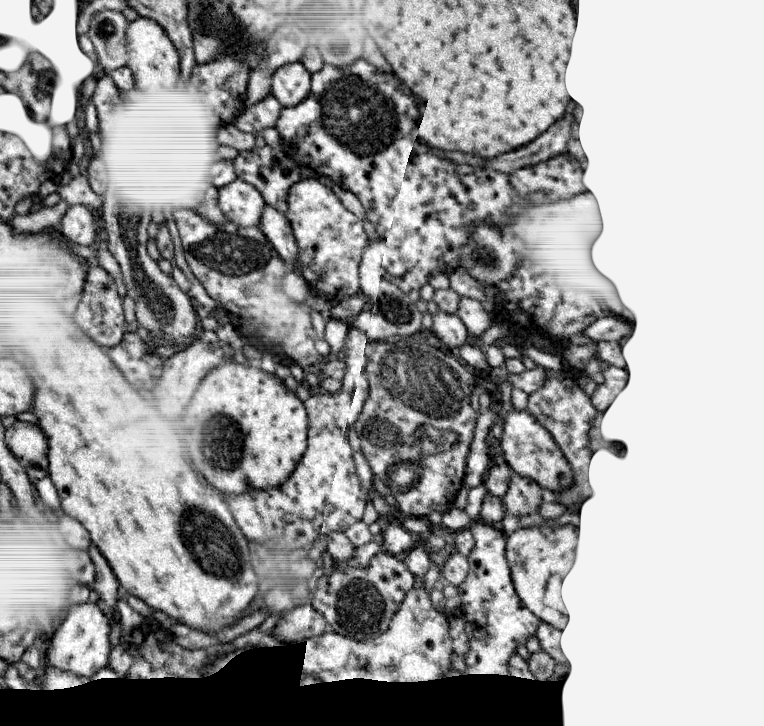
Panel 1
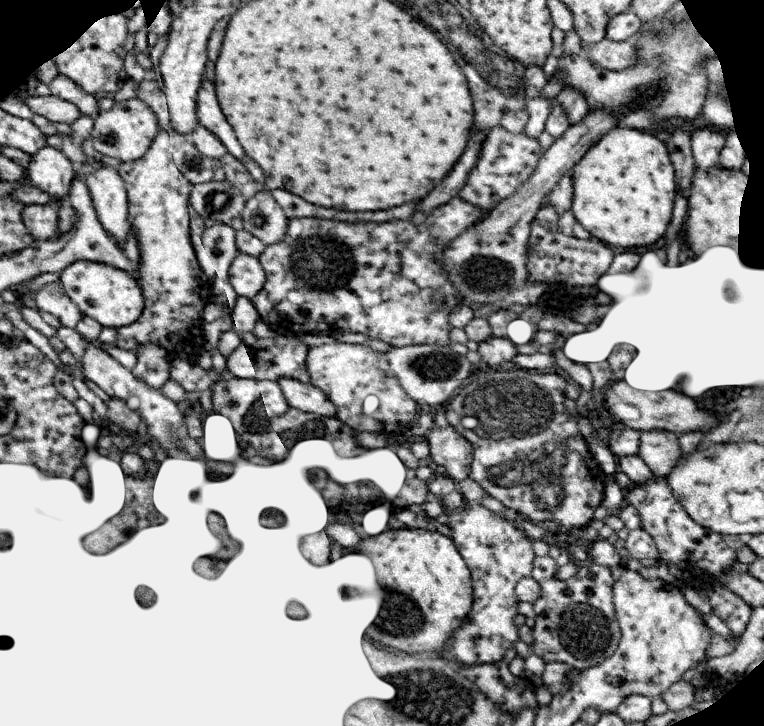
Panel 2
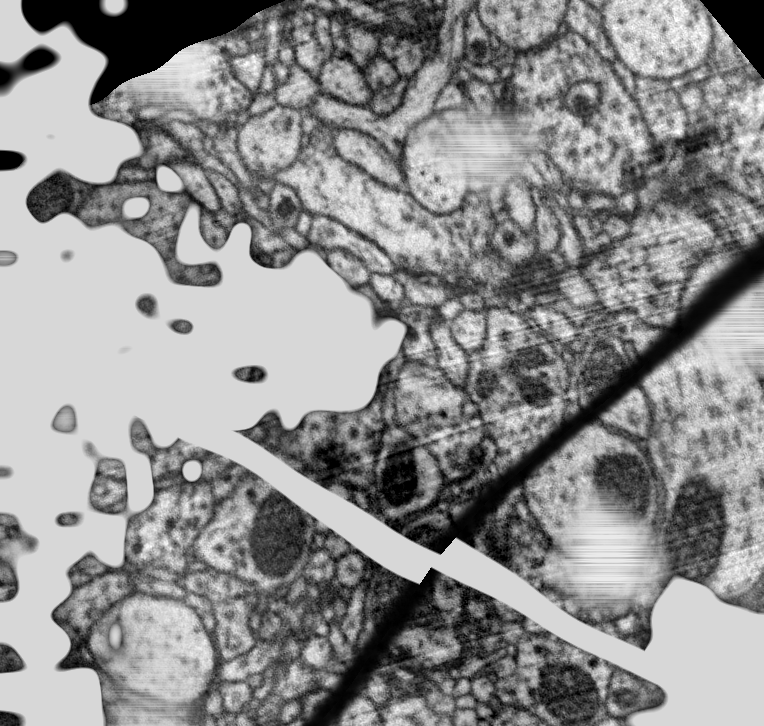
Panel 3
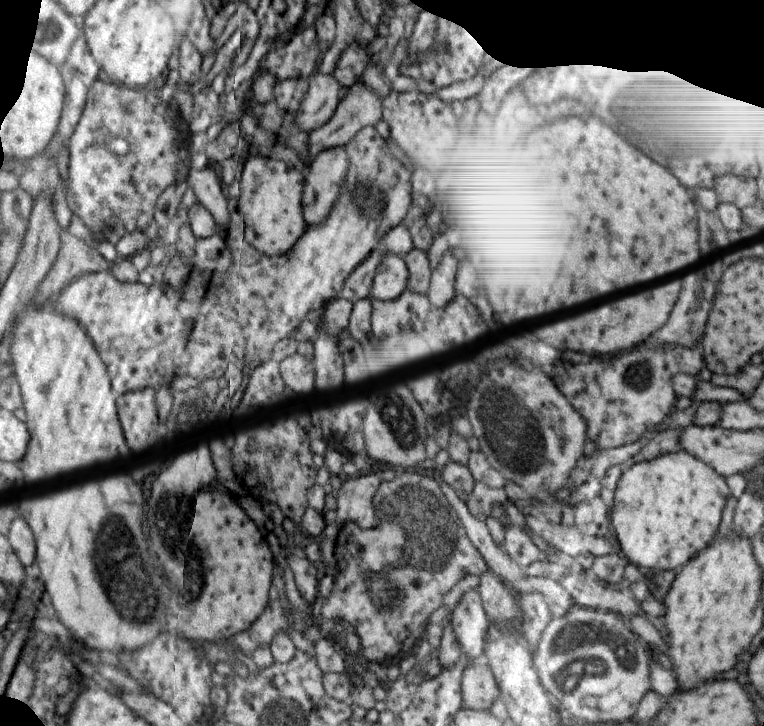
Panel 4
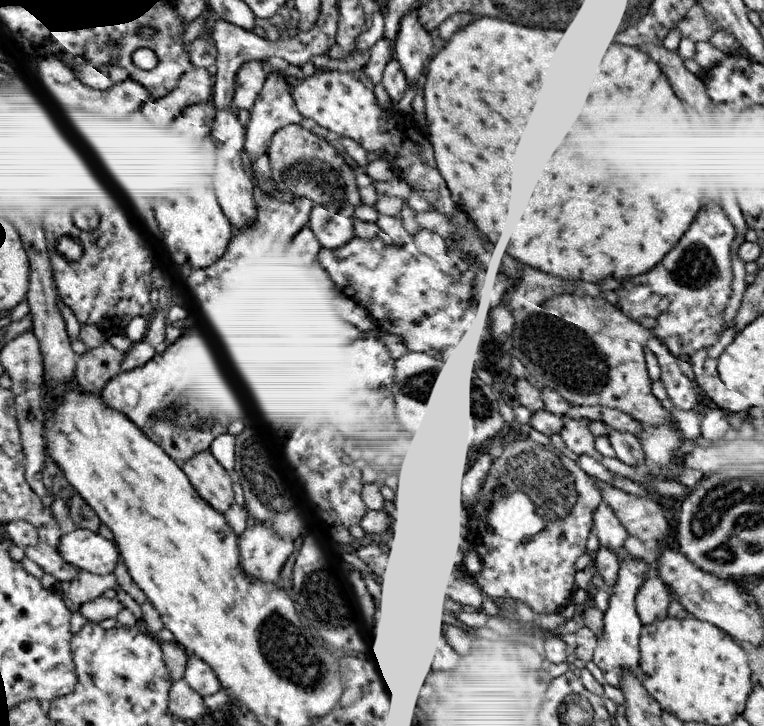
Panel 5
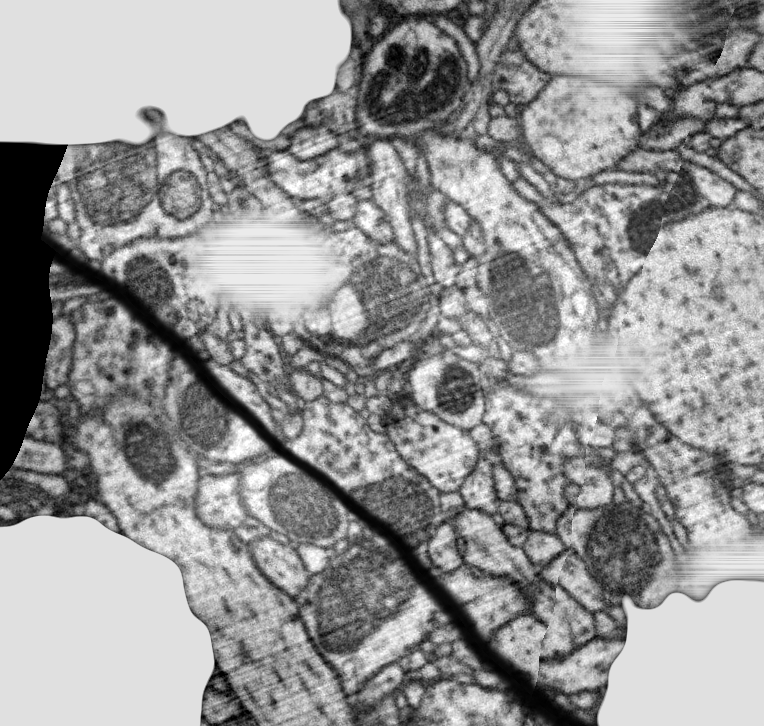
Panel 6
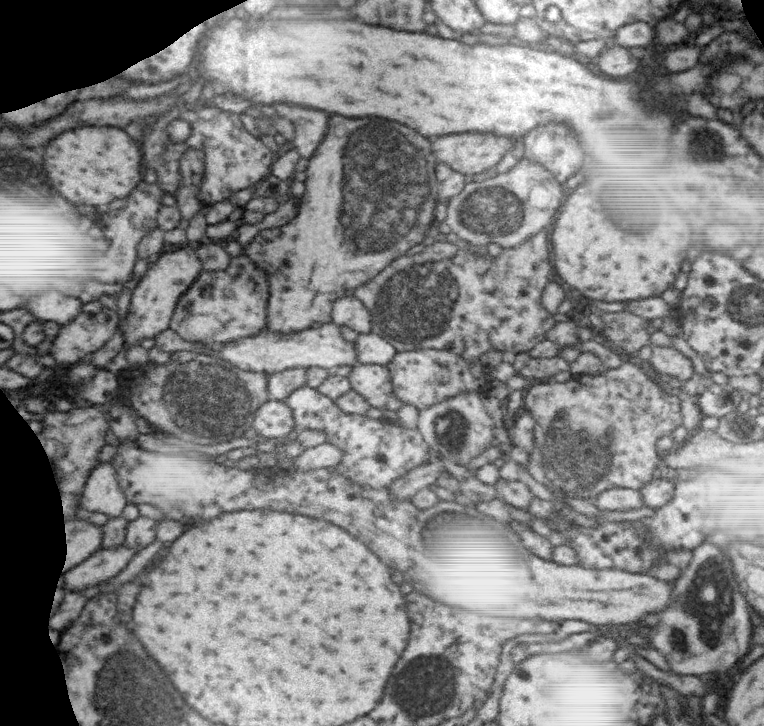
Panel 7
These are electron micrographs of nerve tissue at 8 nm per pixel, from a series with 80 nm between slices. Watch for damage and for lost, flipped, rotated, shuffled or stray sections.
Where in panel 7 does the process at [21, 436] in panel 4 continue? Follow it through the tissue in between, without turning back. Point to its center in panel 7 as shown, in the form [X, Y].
[454, 6]

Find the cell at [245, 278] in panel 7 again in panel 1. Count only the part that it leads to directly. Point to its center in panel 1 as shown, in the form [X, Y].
[153, 60]

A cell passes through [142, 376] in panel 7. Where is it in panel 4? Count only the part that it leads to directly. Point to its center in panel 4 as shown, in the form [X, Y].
[143, 335]

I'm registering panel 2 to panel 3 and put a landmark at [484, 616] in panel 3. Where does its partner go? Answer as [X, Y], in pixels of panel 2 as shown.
[531, 537]

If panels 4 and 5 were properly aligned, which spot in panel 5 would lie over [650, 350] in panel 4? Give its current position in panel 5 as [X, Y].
[694, 237]

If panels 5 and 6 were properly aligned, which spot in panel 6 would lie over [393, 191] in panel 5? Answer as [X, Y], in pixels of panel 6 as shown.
[648, 479]

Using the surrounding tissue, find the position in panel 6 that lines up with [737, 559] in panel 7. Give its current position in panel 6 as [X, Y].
[342, 102]

